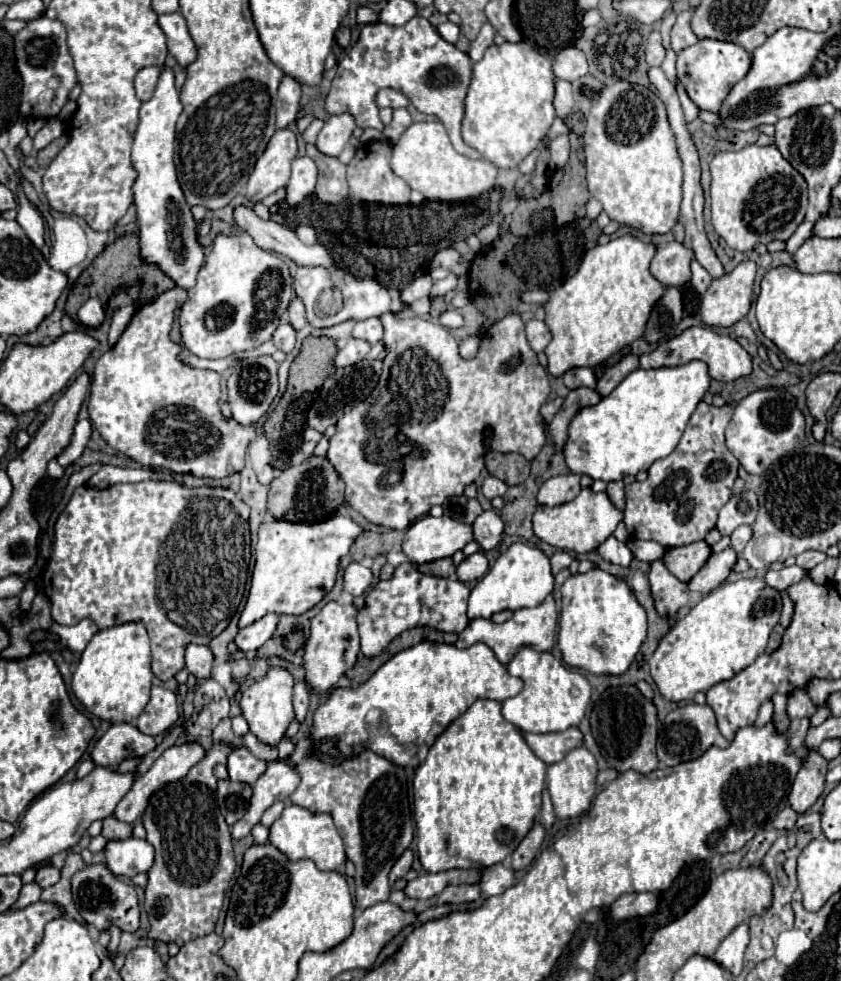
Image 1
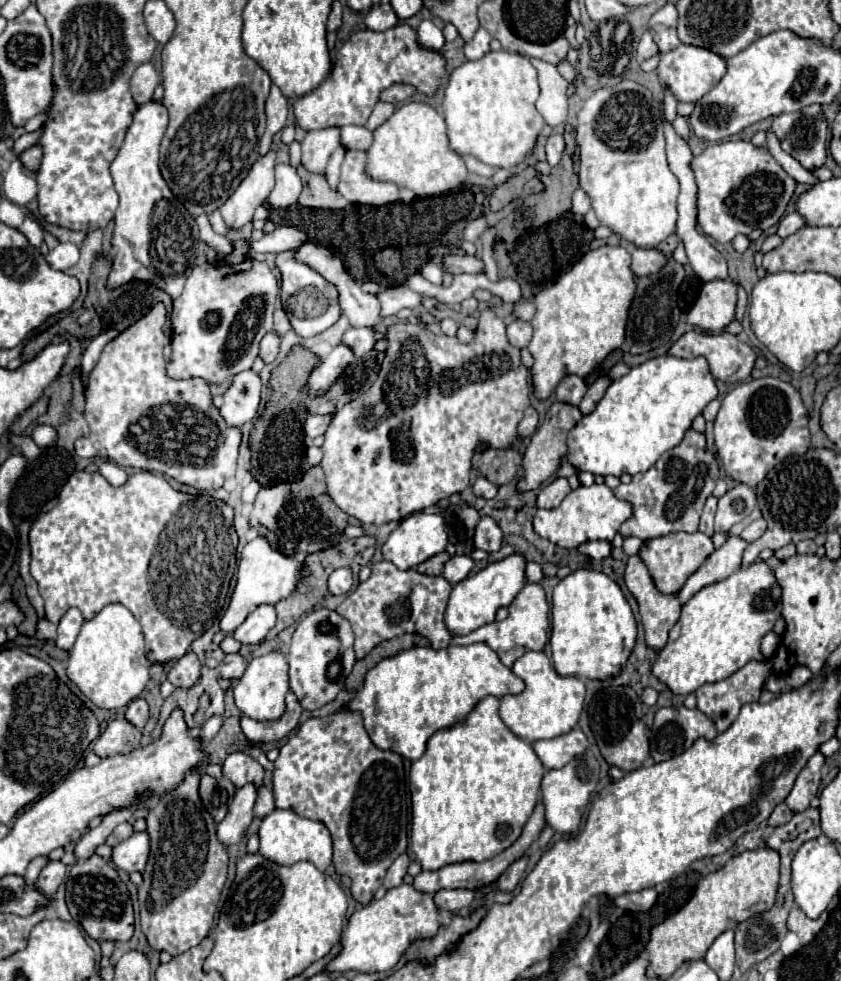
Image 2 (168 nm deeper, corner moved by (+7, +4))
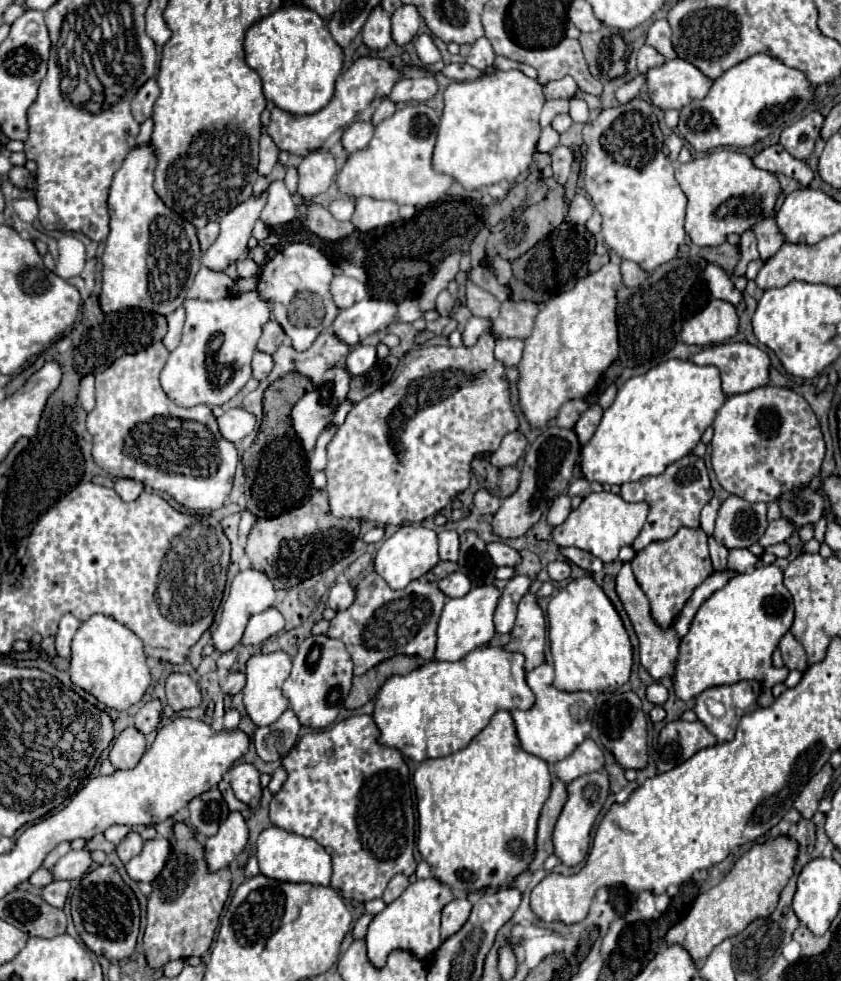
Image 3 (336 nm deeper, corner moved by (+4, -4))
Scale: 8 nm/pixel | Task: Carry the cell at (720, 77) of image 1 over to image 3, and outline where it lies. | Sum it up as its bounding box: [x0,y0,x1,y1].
[647,60,713,110]

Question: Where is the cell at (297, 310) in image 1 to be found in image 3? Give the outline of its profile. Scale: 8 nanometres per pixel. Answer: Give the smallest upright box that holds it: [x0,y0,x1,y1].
[257,320,285,354]

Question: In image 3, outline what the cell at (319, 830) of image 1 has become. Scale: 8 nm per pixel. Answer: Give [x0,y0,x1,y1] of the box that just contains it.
[257,826,331,886]

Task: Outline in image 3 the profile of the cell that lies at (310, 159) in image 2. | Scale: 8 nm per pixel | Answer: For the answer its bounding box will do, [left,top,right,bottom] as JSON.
[297,152,337,198]

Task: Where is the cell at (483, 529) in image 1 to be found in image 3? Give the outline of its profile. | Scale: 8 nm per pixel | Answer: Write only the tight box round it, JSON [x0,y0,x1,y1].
[487,542,521,566]

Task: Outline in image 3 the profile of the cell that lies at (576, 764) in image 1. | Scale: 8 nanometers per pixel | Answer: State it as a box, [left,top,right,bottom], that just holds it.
[553,770,609,866]

